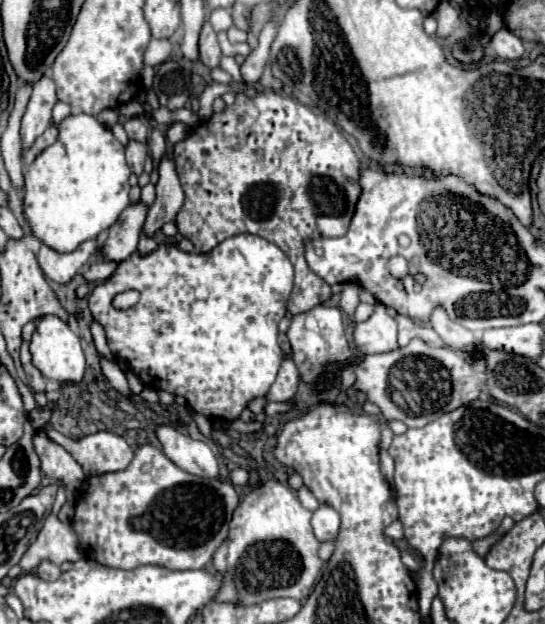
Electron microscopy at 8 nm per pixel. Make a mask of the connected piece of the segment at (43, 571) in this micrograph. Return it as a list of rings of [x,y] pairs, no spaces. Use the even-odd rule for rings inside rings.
[[[42,562],[36,570],[36,576],[42,578],[42,580],[56,580],[56,578],[60,578],[60,574],[62,574],[60,568],[52,562]]]

